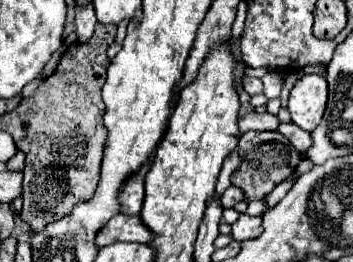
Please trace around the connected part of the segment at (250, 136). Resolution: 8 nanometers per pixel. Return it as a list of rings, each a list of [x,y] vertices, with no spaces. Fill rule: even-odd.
[[[246,132],[240,136],[238,142],[238,154],[240,154],[240,168],[232,174],[232,184],[238,186],[246,200],[262,200],[266,194],[270,194],[276,184],[284,182],[294,168],[298,166],[298,162],[302,160],[302,154],[292,148],[292,144],[288,144],[288,140],[284,136],[280,136],[278,132]]]

